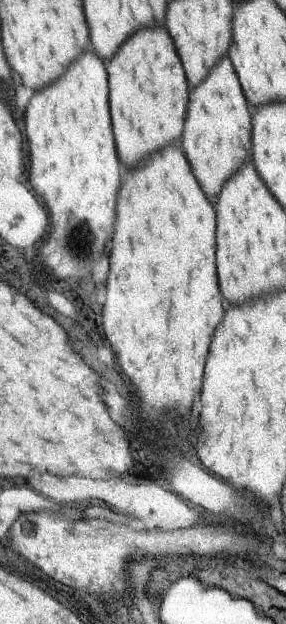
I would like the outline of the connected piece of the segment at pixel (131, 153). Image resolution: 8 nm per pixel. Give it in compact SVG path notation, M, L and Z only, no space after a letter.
M166 26L138 32L110 60L107 70L109 71L111 115L118 154L124 168L136 170L138 166L154 158L154 154L160 154L162 150L180 143L189 113L191 93L189 78L174 39Z

